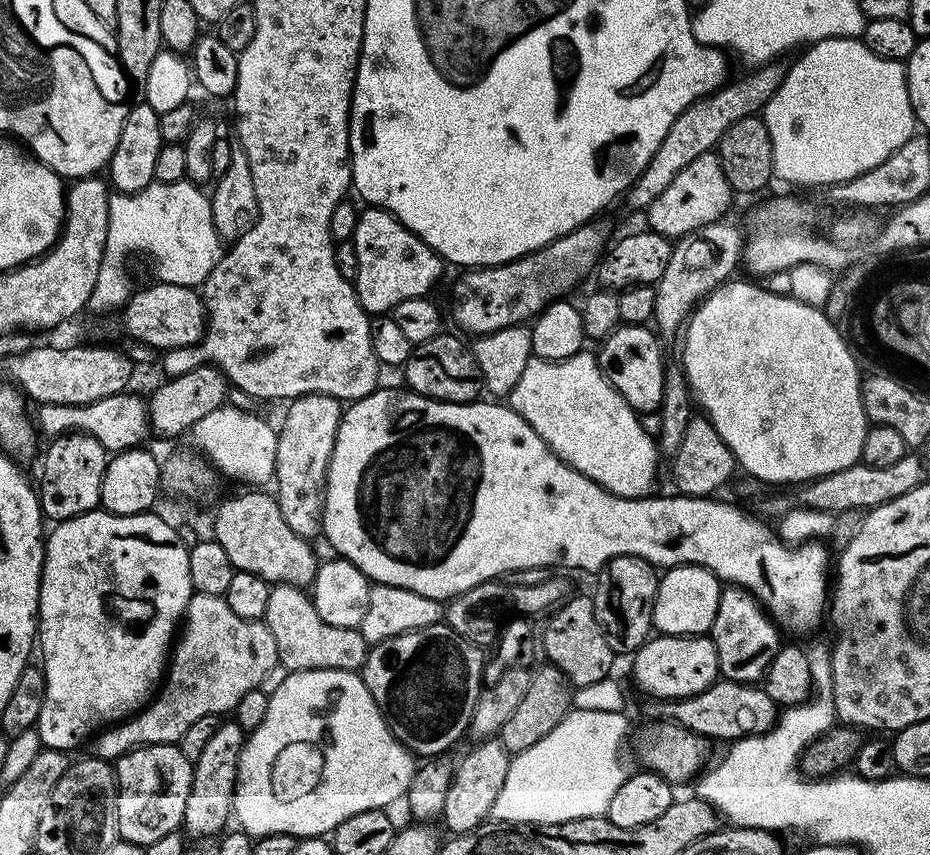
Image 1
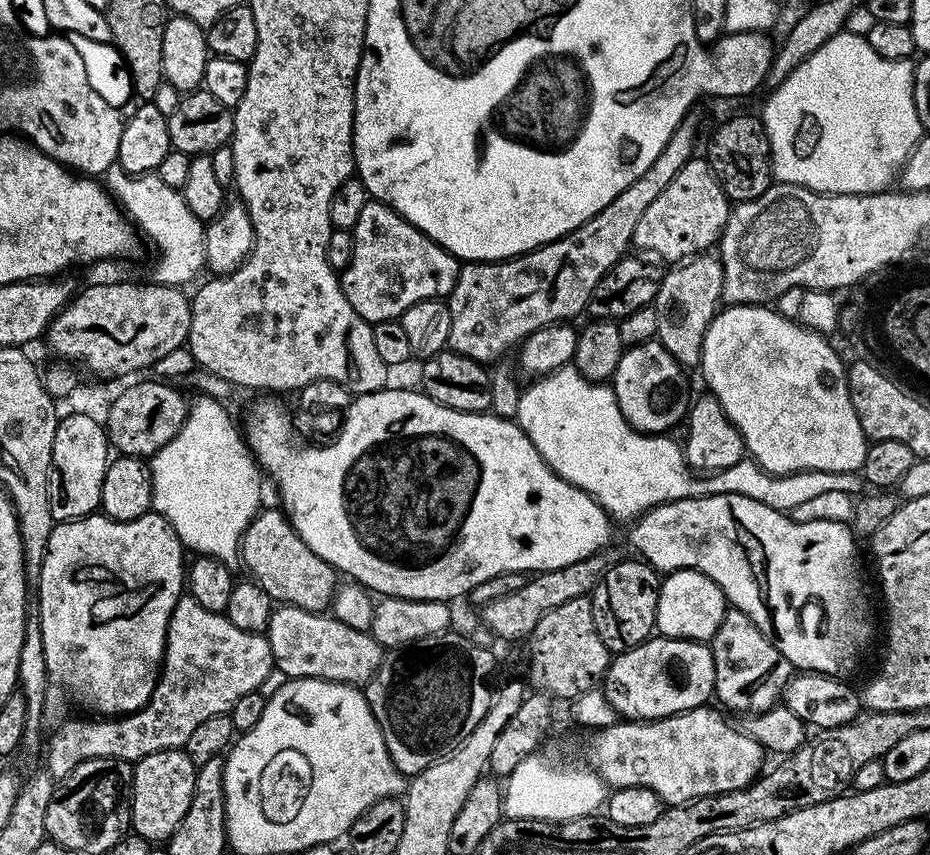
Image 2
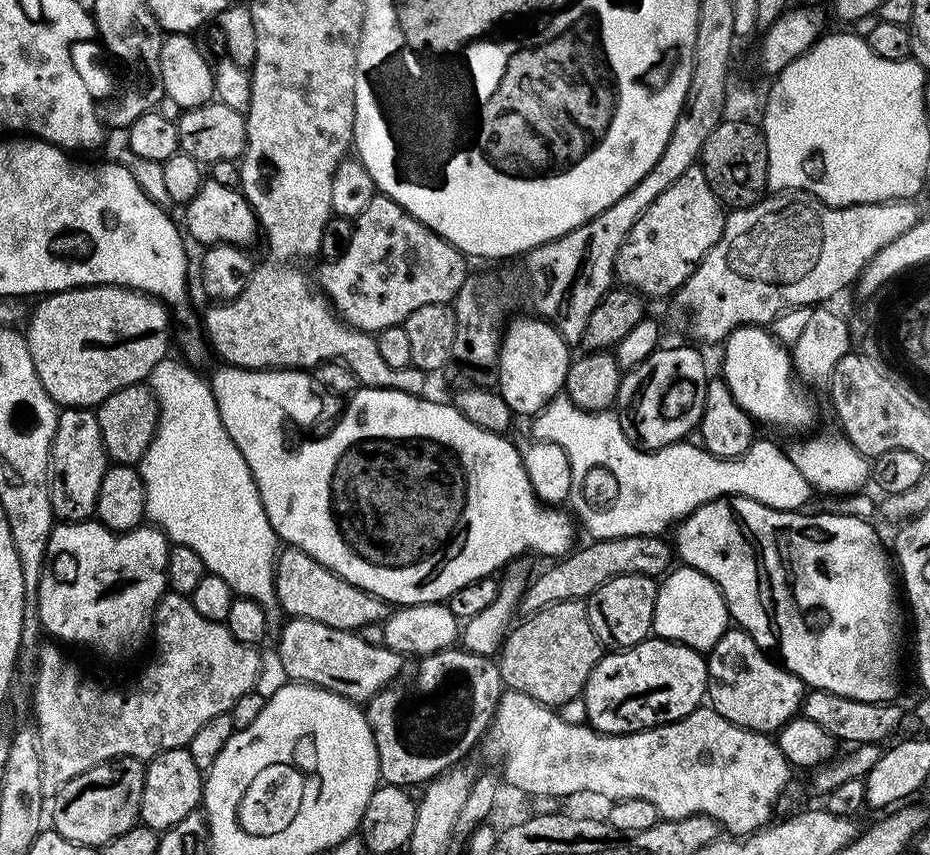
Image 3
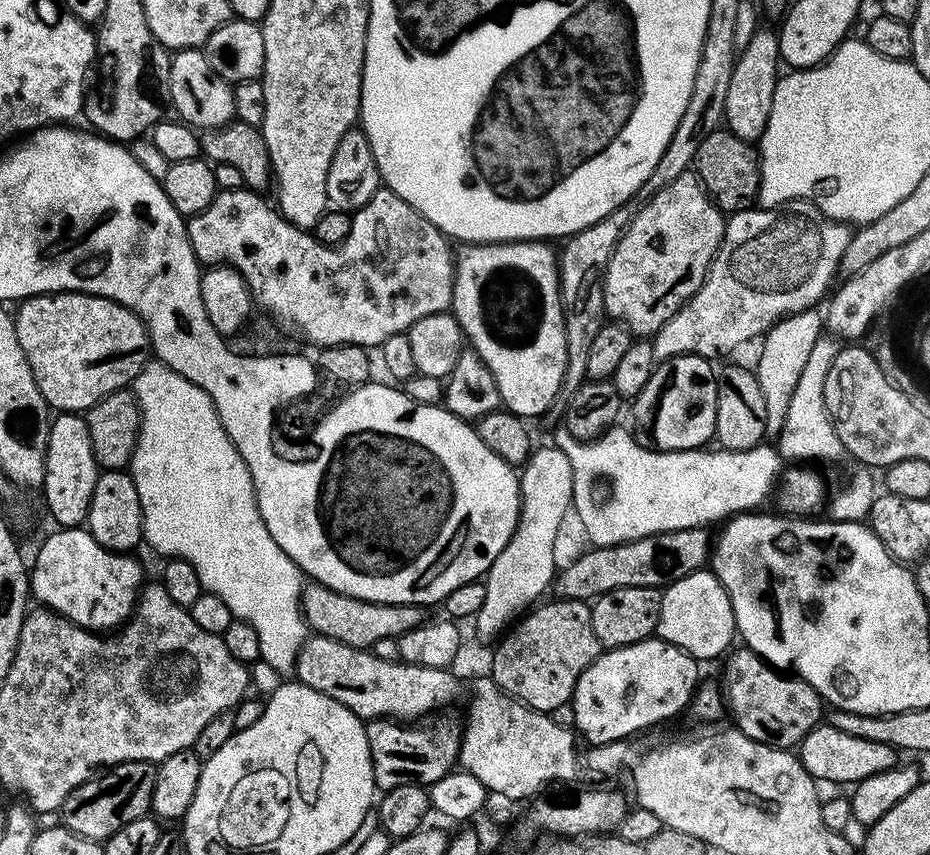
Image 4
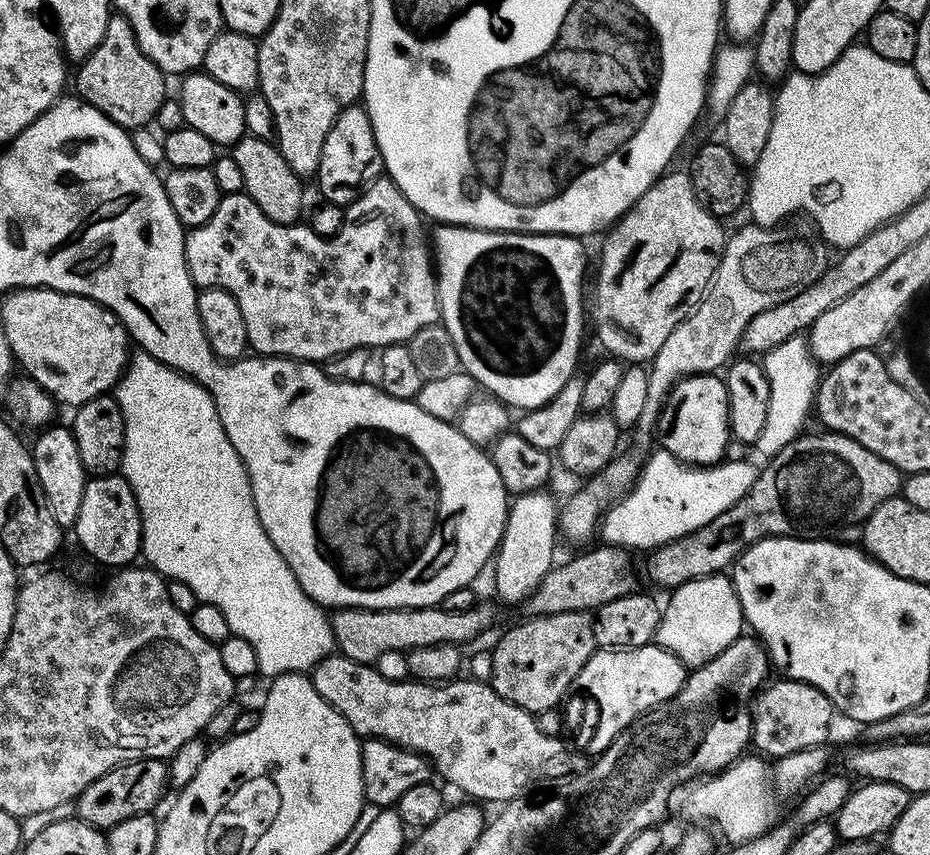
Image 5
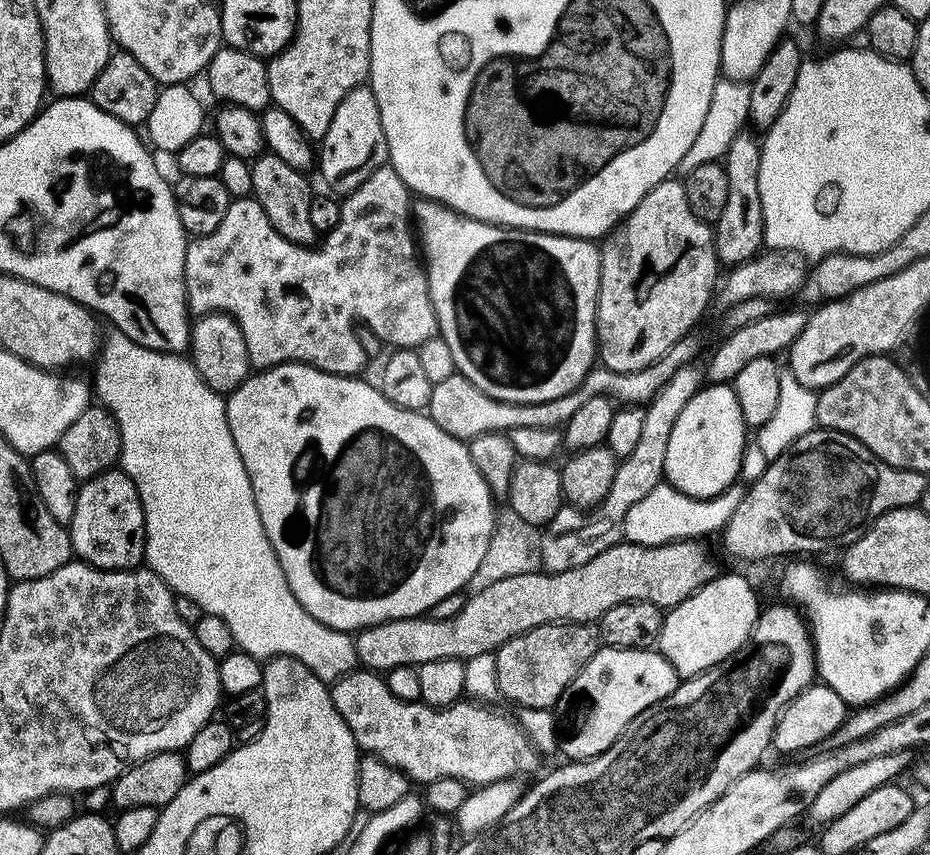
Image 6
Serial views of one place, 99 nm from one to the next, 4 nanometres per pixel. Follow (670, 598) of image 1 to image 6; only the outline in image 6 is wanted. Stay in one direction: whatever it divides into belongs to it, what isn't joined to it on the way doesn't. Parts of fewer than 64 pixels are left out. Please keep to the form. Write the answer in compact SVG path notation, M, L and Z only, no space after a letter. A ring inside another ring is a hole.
M736 572L718 574L706 582L690 598L664 614L658 651L674 666L677 677L696 676L718 662L735 656L748 642L748 636L756 625L762 604L756 601L756 592L744 576Z

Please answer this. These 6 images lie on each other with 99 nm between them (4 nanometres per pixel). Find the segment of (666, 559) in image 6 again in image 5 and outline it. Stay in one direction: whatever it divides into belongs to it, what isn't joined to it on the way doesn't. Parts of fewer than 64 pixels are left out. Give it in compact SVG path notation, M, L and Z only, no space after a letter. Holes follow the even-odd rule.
M603 546L604 548L592 548L589 547L587 550L589 552L584 552L581 556L576 556L573 560L568 560L565 564L557 563L553 566L548 573L545 574L545 577L542 578L540 585L532 592L531 596L528 597L526 601L526 610L528 616L549 616L550 614L566 614L567 612L592 612L597 608L601 608L606 602L614 602L614 598L622 598L626 594L637 591L638 584L636 584L636 572L632 569L632 560L627 551L619 546ZM480 602L466 610L447 612L443 606L431 608L337 608L331 613L332 633L339 655L359 664L375 665L387 651L413 652L431 644L464 646L483 628L488 628L496 612L491 603Z

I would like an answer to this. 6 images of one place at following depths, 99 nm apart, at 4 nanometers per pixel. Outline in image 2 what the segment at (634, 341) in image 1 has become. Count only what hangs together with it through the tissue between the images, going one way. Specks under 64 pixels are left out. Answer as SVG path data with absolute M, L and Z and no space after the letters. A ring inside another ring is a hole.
M659 340L625 347L610 379L610 387L630 427L645 434L664 434L672 430L668 428L687 417L689 397L676 396L676 383L680 375L680 364L670 354L670 350L662 347Z

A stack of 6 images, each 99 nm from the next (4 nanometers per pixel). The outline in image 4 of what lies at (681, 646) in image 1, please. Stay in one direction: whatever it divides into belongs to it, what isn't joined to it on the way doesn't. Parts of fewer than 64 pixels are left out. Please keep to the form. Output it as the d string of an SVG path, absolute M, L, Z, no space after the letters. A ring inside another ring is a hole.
M659 638L639 640L625 648L610 648L600 653L589 663L588 669L578 678L570 703L574 708L575 731L585 736L589 745L609 744L615 740L628 740L635 732L660 724L676 716L684 707L693 703L700 672L696 669L697 657L684 652L678 646Z

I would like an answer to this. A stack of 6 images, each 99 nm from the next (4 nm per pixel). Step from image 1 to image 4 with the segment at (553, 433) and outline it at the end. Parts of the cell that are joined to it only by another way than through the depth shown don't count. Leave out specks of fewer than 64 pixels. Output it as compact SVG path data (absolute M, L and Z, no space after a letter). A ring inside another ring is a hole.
M618 427L608 428L591 442L585 442L580 438L575 440L576 436L568 430L561 430L562 432L554 439L555 446L569 456L573 466L571 507L574 509L574 516L576 512L585 534L588 535L587 543L598 548L657 536L659 532L712 526L715 520L723 521L733 514L759 509L759 504L767 496L769 499L773 495L774 485L782 472L782 457L773 445L772 448L768 445L768 442L761 442L756 447L741 452L662 452L651 447L640 448L641 441L635 435L632 437L626 429Z

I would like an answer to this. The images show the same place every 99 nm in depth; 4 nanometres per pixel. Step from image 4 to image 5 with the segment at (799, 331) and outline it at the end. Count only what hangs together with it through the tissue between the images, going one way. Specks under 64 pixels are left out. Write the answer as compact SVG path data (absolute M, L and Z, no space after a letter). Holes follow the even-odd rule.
M803 335L788 338L774 350L765 353L762 363L768 380L770 402L767 403L766 423L762 426L754 448L764 458L771 458L803 433L802 426L815 403L820 370L811 357L807 339Z

